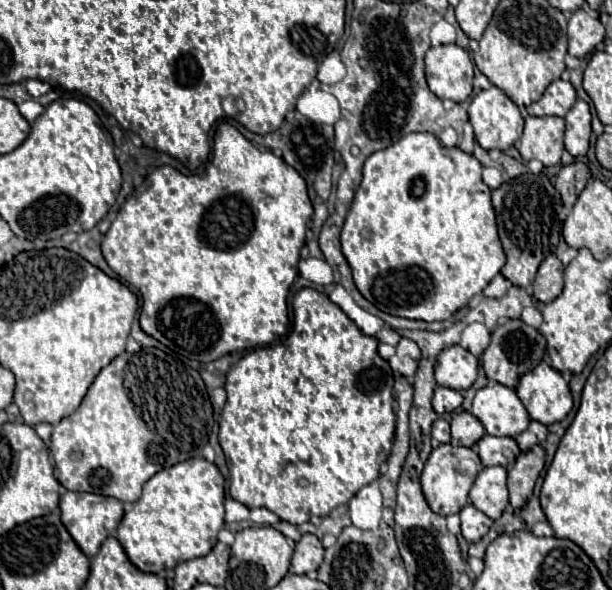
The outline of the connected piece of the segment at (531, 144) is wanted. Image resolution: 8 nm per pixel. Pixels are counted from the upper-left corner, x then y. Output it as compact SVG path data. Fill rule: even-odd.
M526 117L524 135L516 145L524 161L538 159L542 165L558 165L564 151L562 117Z

